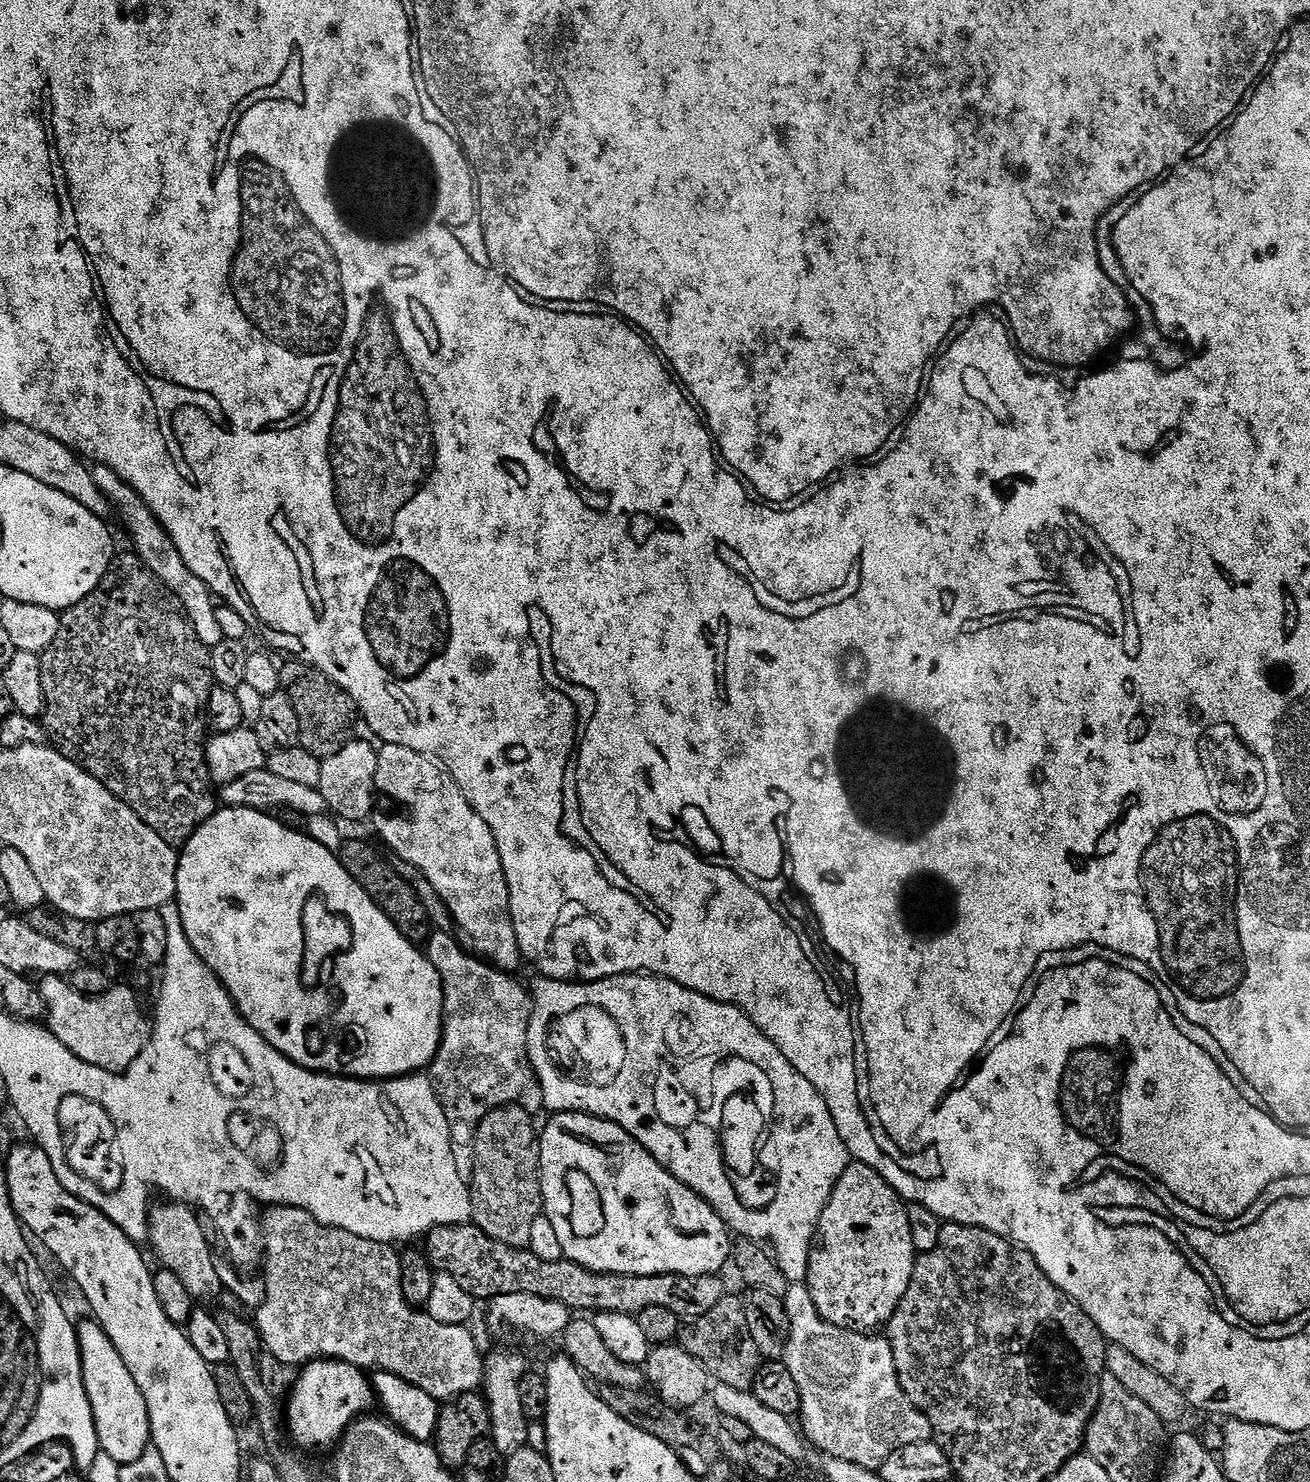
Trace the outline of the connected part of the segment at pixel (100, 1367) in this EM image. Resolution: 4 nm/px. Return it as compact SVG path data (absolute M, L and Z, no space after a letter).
M87 1319L79 1321L76 1337L80 1343L84 1385L92 1407L100 1450L110 1454L110 1458L114 1458L114 1462L118 1462L121 1466L138 1462L138 1458L142 1458L143 1452L150 1447L152 1439L146 1398L142 1398L142 1390L138 1390L138 1382L134 1382L134 1374L126 1370L126 1362L122 1362L122 1354L118 1354L118 1346L110 1342L104 1327L96 1323L95 1319Z

